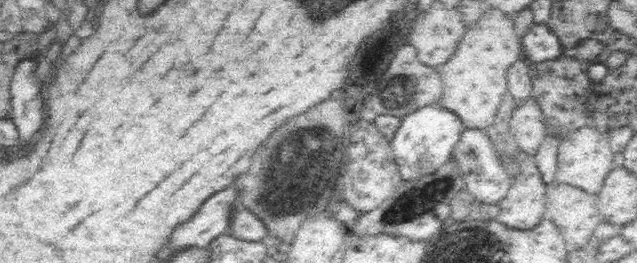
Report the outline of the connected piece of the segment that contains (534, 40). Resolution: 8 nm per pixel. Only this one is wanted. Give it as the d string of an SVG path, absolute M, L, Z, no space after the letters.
M547 22L535 23L523 37L523 45L531 61L555 61L557 57L567 54L565 44Z

